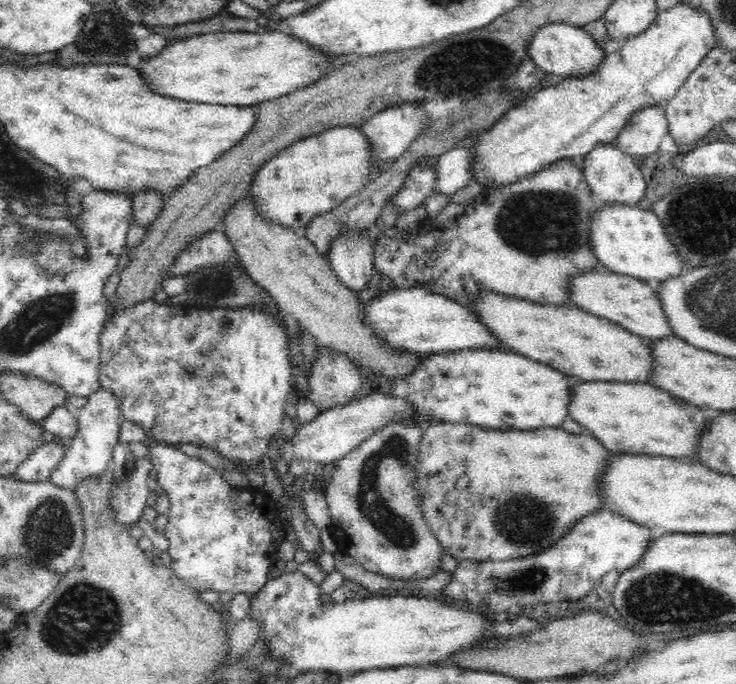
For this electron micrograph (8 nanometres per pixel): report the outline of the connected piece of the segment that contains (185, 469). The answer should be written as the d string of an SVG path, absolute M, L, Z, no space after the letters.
M153 439L147 447L150 468L156 470L157 482L170 501L168 522L163 532L170 541L167 550L171 557L170 568L198 593L209 590L219 594L258 593L268 581L270 568L279 560L278 543L285 537L284 524L276 515L277 501L264 490L230 485L214 466L207 465L192 451L185 454L179 446Z

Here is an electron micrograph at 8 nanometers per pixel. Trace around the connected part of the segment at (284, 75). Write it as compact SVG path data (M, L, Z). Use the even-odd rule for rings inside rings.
M278 30L255 32L211 32L190 36L170 46L160 55L142 59L135 66L155 94L188 102L256 106L280 98L329 75L338 63L327 52Z

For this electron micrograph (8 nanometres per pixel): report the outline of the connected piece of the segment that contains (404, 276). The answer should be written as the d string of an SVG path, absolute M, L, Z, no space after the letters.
M564 159L564 160L558 160L558 162L554 162L554 164L550 164L550 166L546 166L546 168L542 168L542 170L538 170L538 172L534 172L534 174L530 174L530 176L525 176L524 178L521 178L521 180L518 180L518 182L514 182L514 185L510 184L509 186L500 186L496 188L488 188L485 187L483 192L476 197L474 202L470 202L470 204L458 204L457 202L448 202L445 208L443 208L439 214L436 217L430 217L428 216L424 221L420 222L418 226L417 232L407 232L402 230L404 233L409 234L408 238L395 238L395 237L386 237L384 235L380 235L378 233L375 233L373 231L373 239L374 239L374 252L373 252L373 263L374 263L374 270L376 272L376 276L381 277L382 280L388 276L388 280L394 280L394 284L396 286L400 286L400 289L409 289L409 288L424 288L426 290L434 291L434 293L442 294L448 298L454 299L454 301L461 301L462 298L469 298L469 300L474 300L474 298L478 298L480 296L480 292L494 292L498 294L503 294L504 296L507 296L508 298L516 297L516 298L524 298L526 300L529 300L532 303L536 304L550 304L550 305L556 305L556 306L564 306L564 304L571 304L570 302L570 285L568 285L568 282L570 282L570 278L572 276L576 276L576 274L582 274L584 272L590 272L590 270L595 270L596 268L606 270L610 274L613 272L610 269L606 269L605 266L602 266L602 263L598 261L598 255L594 253L594 249L592 249L592 245L590 245L590 233L588 233L588 230L590 230L590 222L592 222L592 216L594 216L594 212L596 210L600 210L603 202L598 201L595 196L592 193L592 190L590 189L590 186L587 184L587 181L585 180L585 176L583 173L583 169L578 166L574 165L572 163L571 159Z

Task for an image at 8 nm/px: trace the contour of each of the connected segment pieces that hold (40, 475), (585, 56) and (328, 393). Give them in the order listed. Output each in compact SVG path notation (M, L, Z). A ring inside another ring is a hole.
M62 438L64 442L46 442L38 446L28 458L18 466L13 477L22 482L44 482L49 480L51 472L56 470L59 462L64 458L67 449L63 444L70 446L70 439Z
M564 23L541 26L531 38L528 48L528 57L538 69L546 74L560 75L564 79L584 78L592 74L602 64L607 53L582 27Z
M318 346L316 358L310 366L307 379L309 397L320 413L334 406L353 401L354 395L362 388L362 374L357 364L341 352Z

